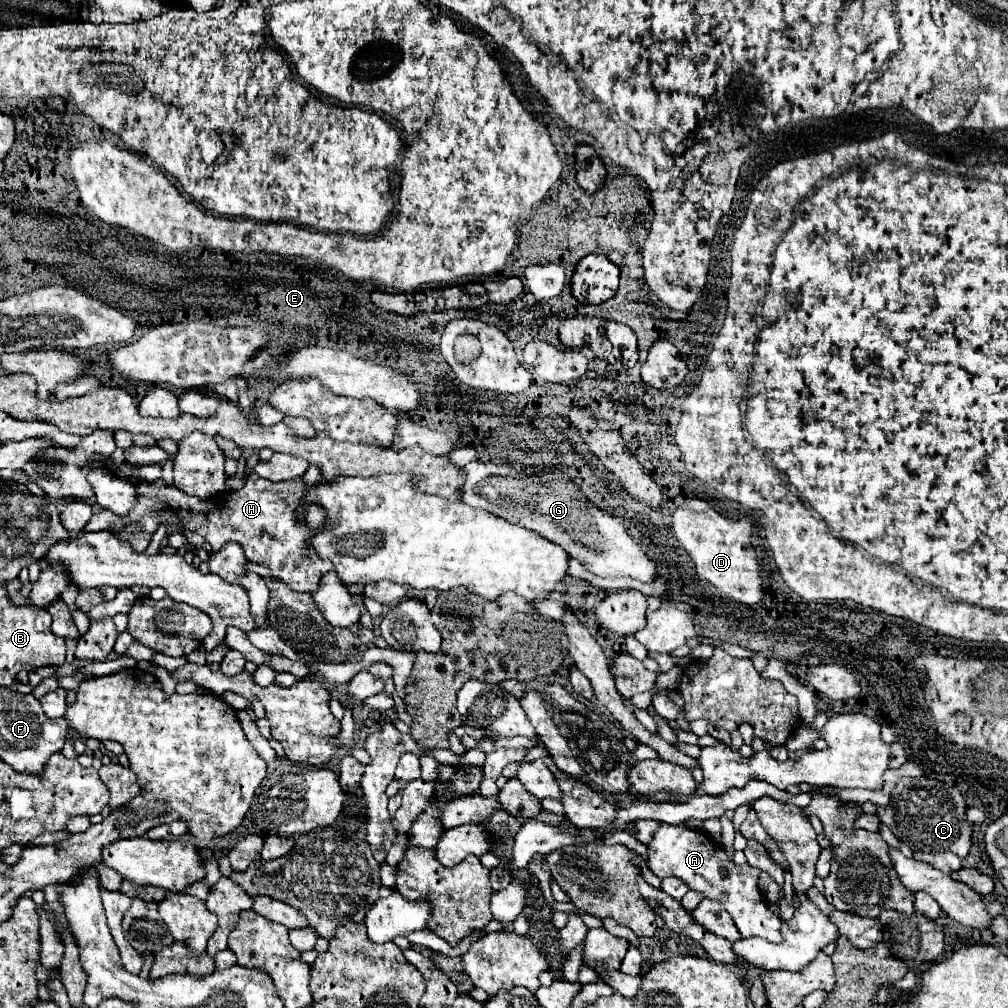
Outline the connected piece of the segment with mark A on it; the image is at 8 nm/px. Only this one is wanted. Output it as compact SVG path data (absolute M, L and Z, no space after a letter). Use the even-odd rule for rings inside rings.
M661 825L653 839L647 845L649 855L649 869L657 877L679 877L697 893L703 893L707 899L719 901L727 913L733 917L739 933L743 937L763 937L771 943L781 943L781 921L777 921L775 913L771 911L765 897L759 893L757 881L749 881L743 877L743 865L731 863L723 849L715 845L715 841L703 833L689 829L687 825Z

